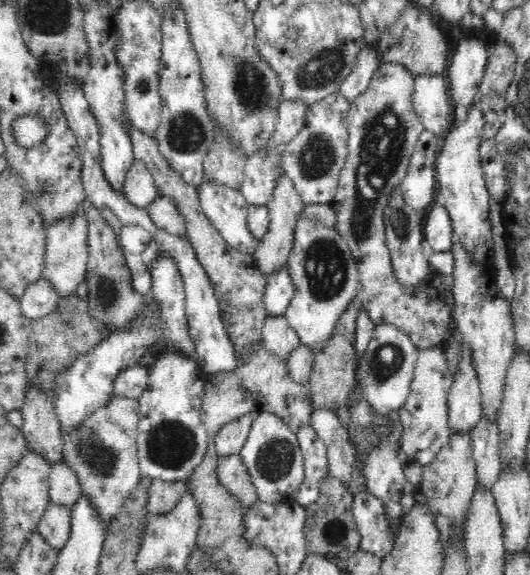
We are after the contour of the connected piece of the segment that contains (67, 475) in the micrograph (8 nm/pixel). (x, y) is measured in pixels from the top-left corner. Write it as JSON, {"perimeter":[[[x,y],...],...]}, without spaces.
{"perimeter":[[[64,458],[51,464],[49,483],[48,492],[55,504],[72,508],[82,494],[79,478]]]}

